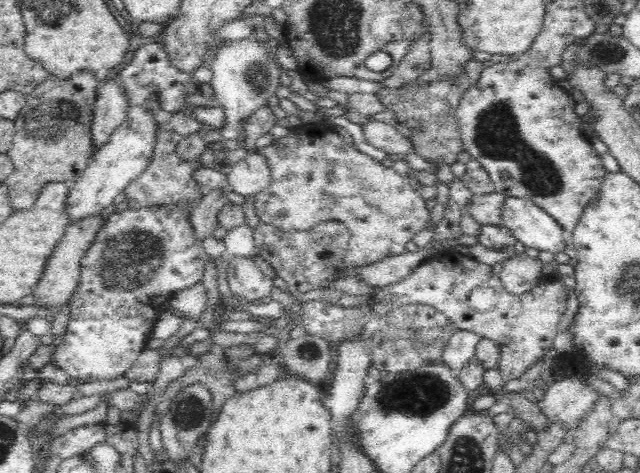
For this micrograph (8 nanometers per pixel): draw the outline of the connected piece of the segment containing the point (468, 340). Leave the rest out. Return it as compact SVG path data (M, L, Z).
M455 331L444 347L444 353L441 357L443 363L450 366L452 371L458 373L476 355L476 345L482 338L474 332Z

